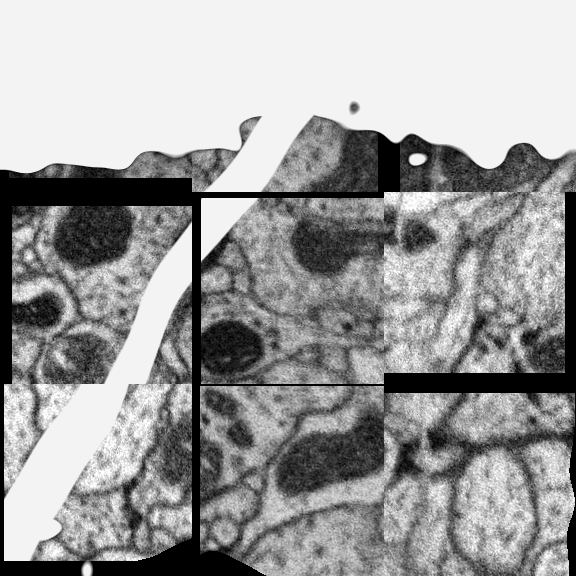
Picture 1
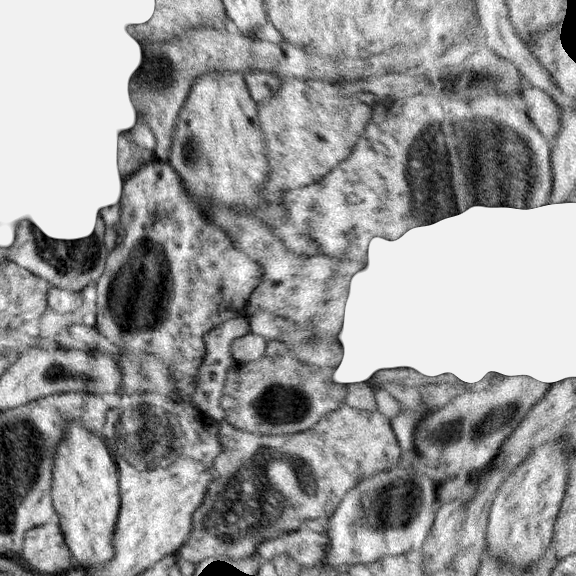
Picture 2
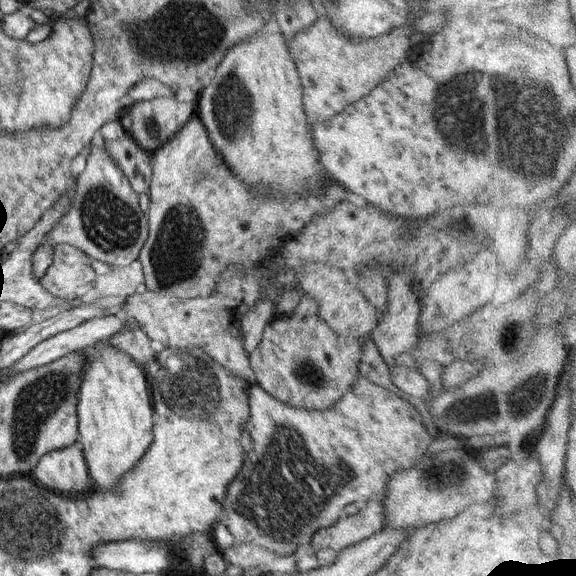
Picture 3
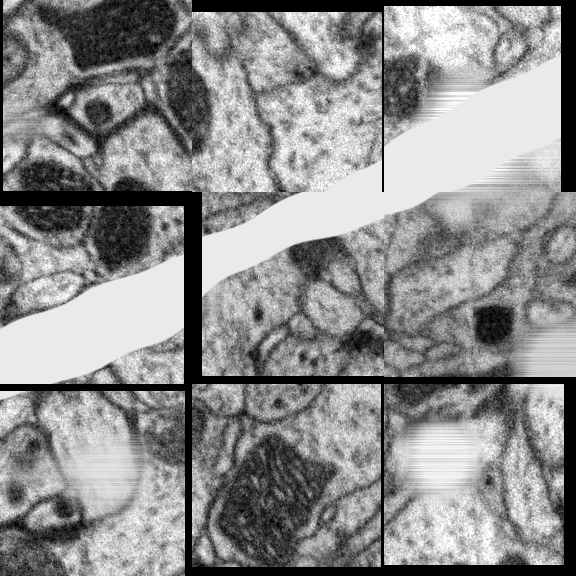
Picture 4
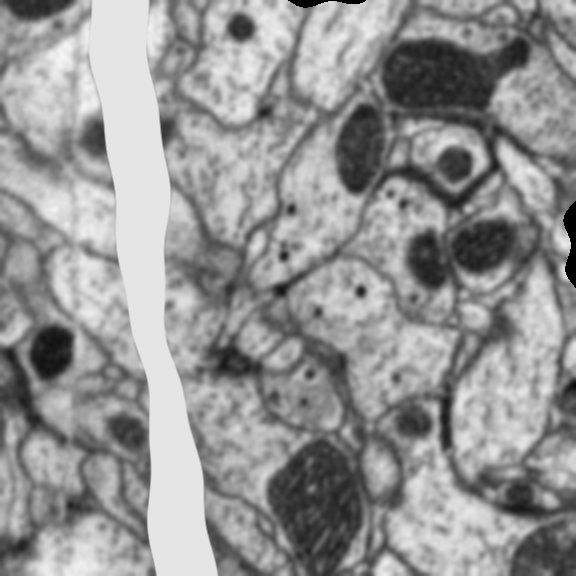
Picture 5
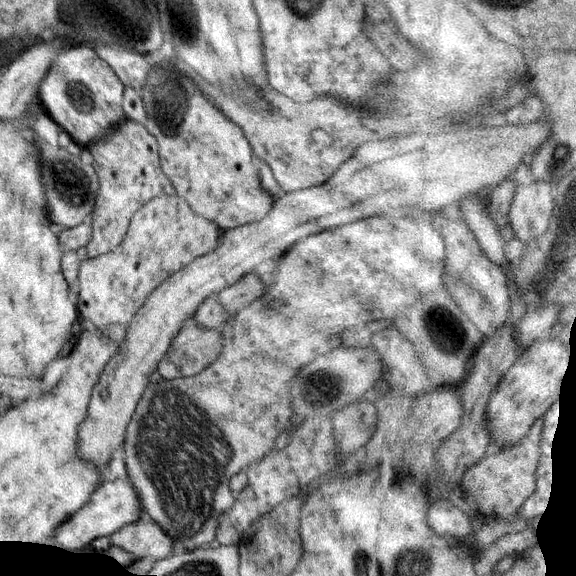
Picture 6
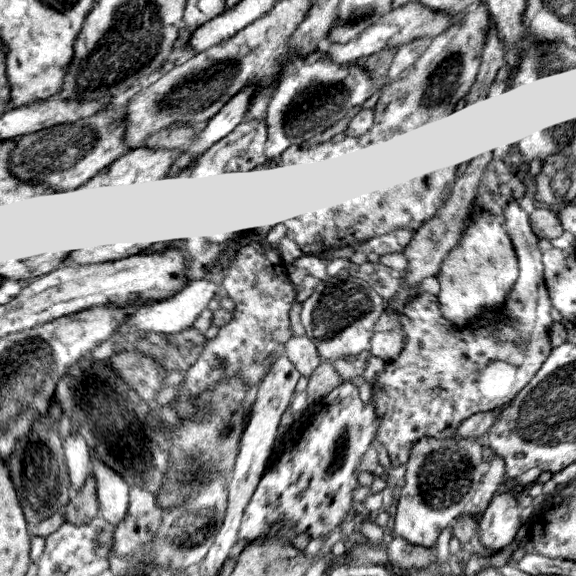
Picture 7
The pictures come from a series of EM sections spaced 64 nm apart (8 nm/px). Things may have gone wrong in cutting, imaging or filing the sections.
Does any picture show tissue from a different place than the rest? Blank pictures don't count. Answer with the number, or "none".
7

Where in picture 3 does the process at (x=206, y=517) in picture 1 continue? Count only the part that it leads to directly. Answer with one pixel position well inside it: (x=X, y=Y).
(x=350, y=530)

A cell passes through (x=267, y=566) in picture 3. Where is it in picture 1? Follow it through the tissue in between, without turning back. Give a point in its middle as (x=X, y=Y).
(x=183, y=522)

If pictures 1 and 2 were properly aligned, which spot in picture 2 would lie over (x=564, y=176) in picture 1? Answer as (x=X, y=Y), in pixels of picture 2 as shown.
(x=568, y=195)

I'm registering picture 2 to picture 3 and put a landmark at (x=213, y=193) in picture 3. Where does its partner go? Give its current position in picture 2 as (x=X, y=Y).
(x=176, y=239)

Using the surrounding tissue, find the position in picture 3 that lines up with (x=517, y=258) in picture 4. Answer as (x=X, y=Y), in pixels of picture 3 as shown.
(x=537, y=245)

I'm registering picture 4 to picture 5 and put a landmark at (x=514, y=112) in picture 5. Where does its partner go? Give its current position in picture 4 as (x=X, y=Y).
(x=45, y=71)

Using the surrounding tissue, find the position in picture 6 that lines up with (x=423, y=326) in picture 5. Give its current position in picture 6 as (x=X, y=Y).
(x=106, y=259)

